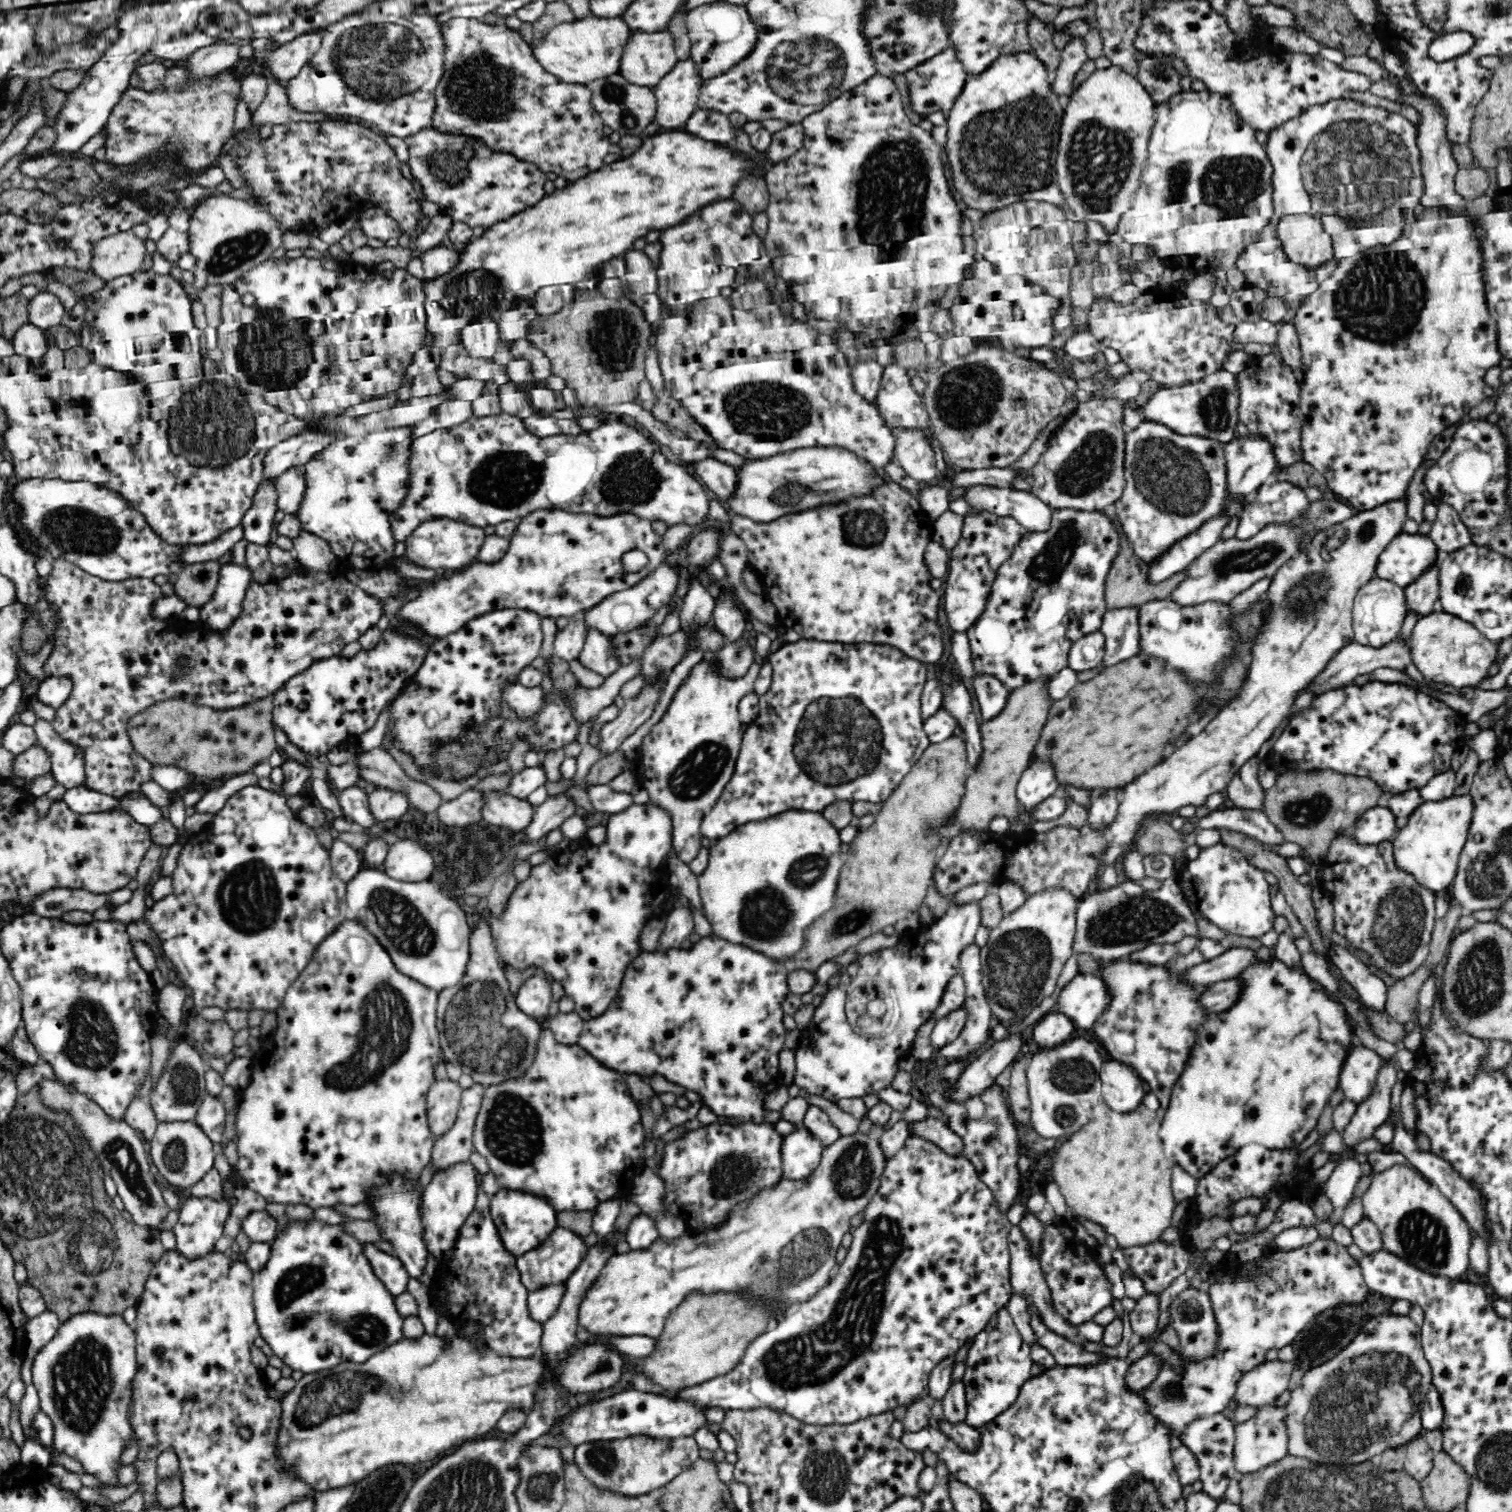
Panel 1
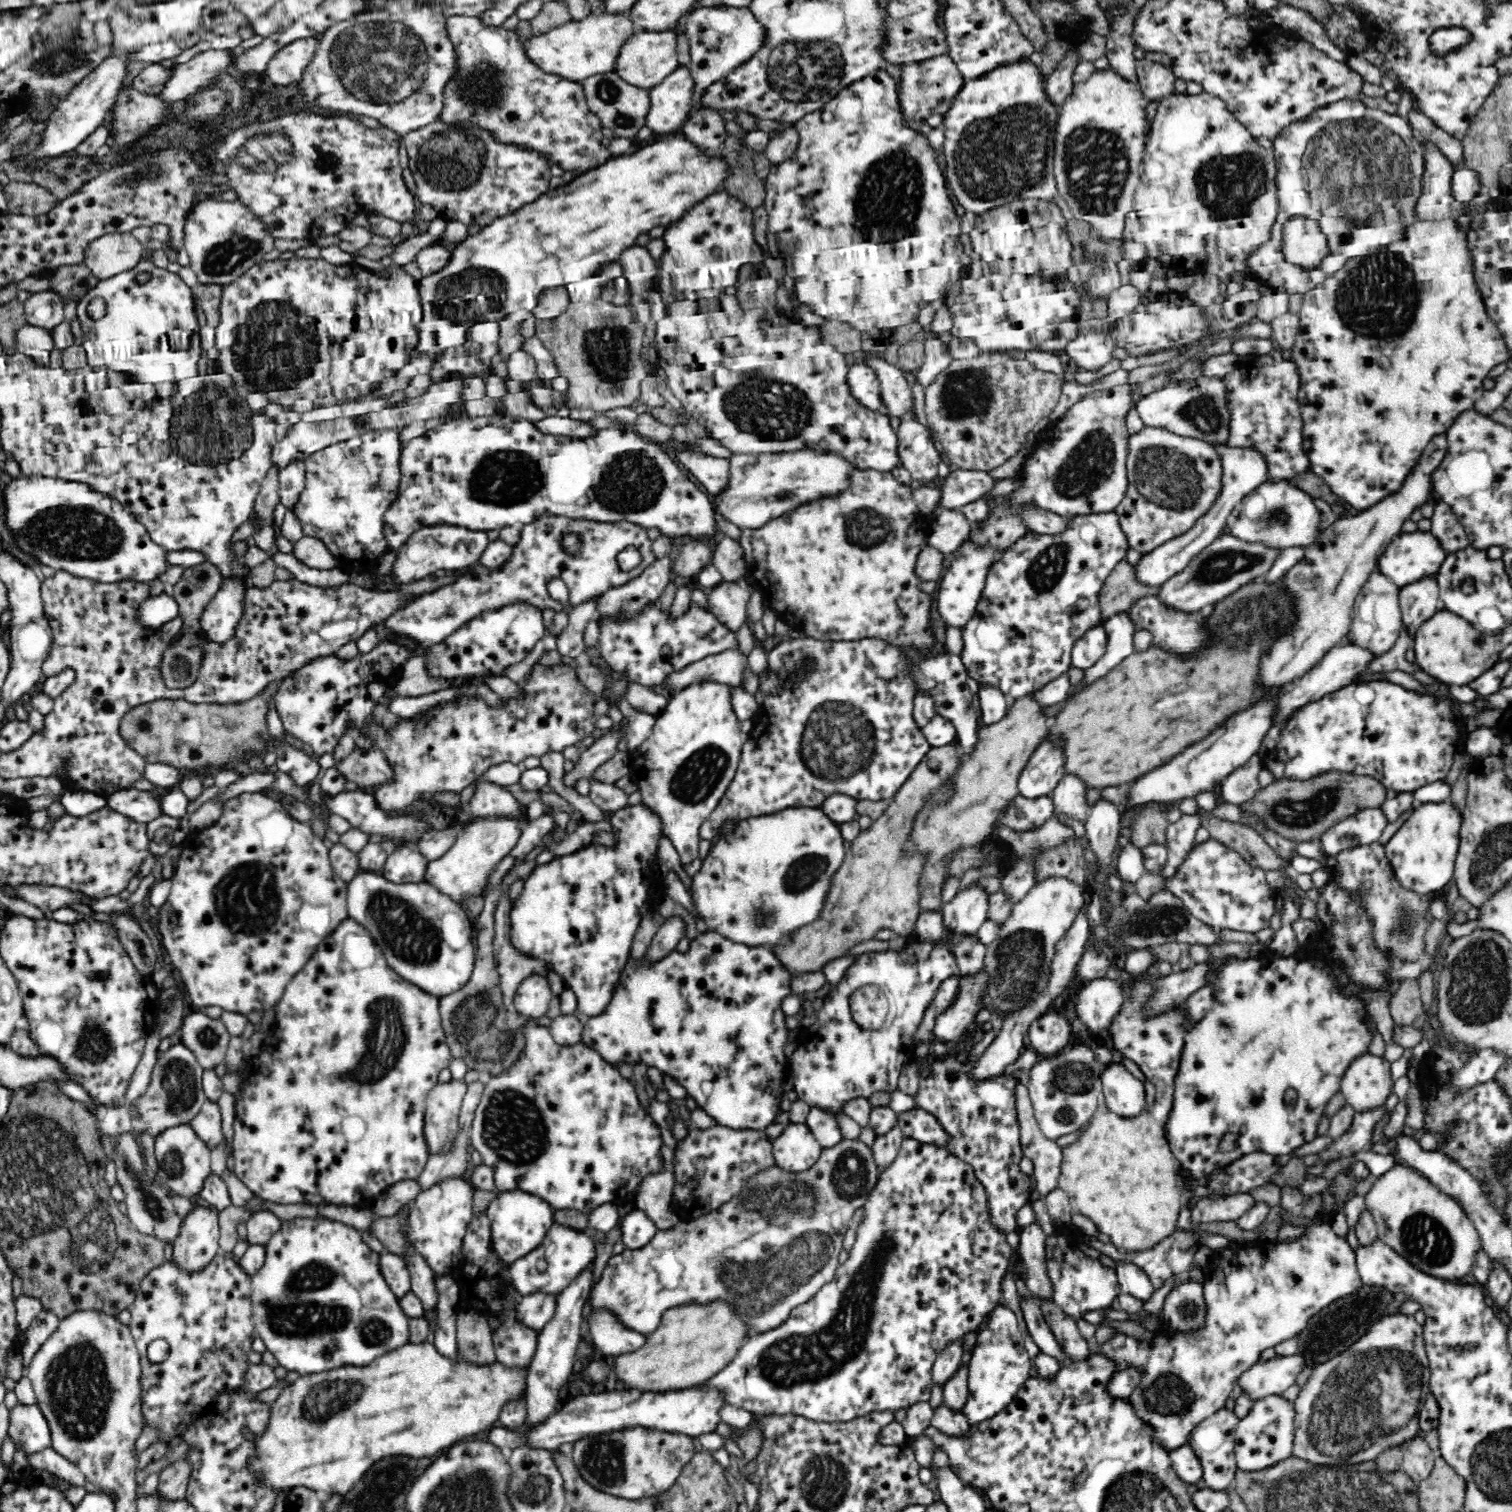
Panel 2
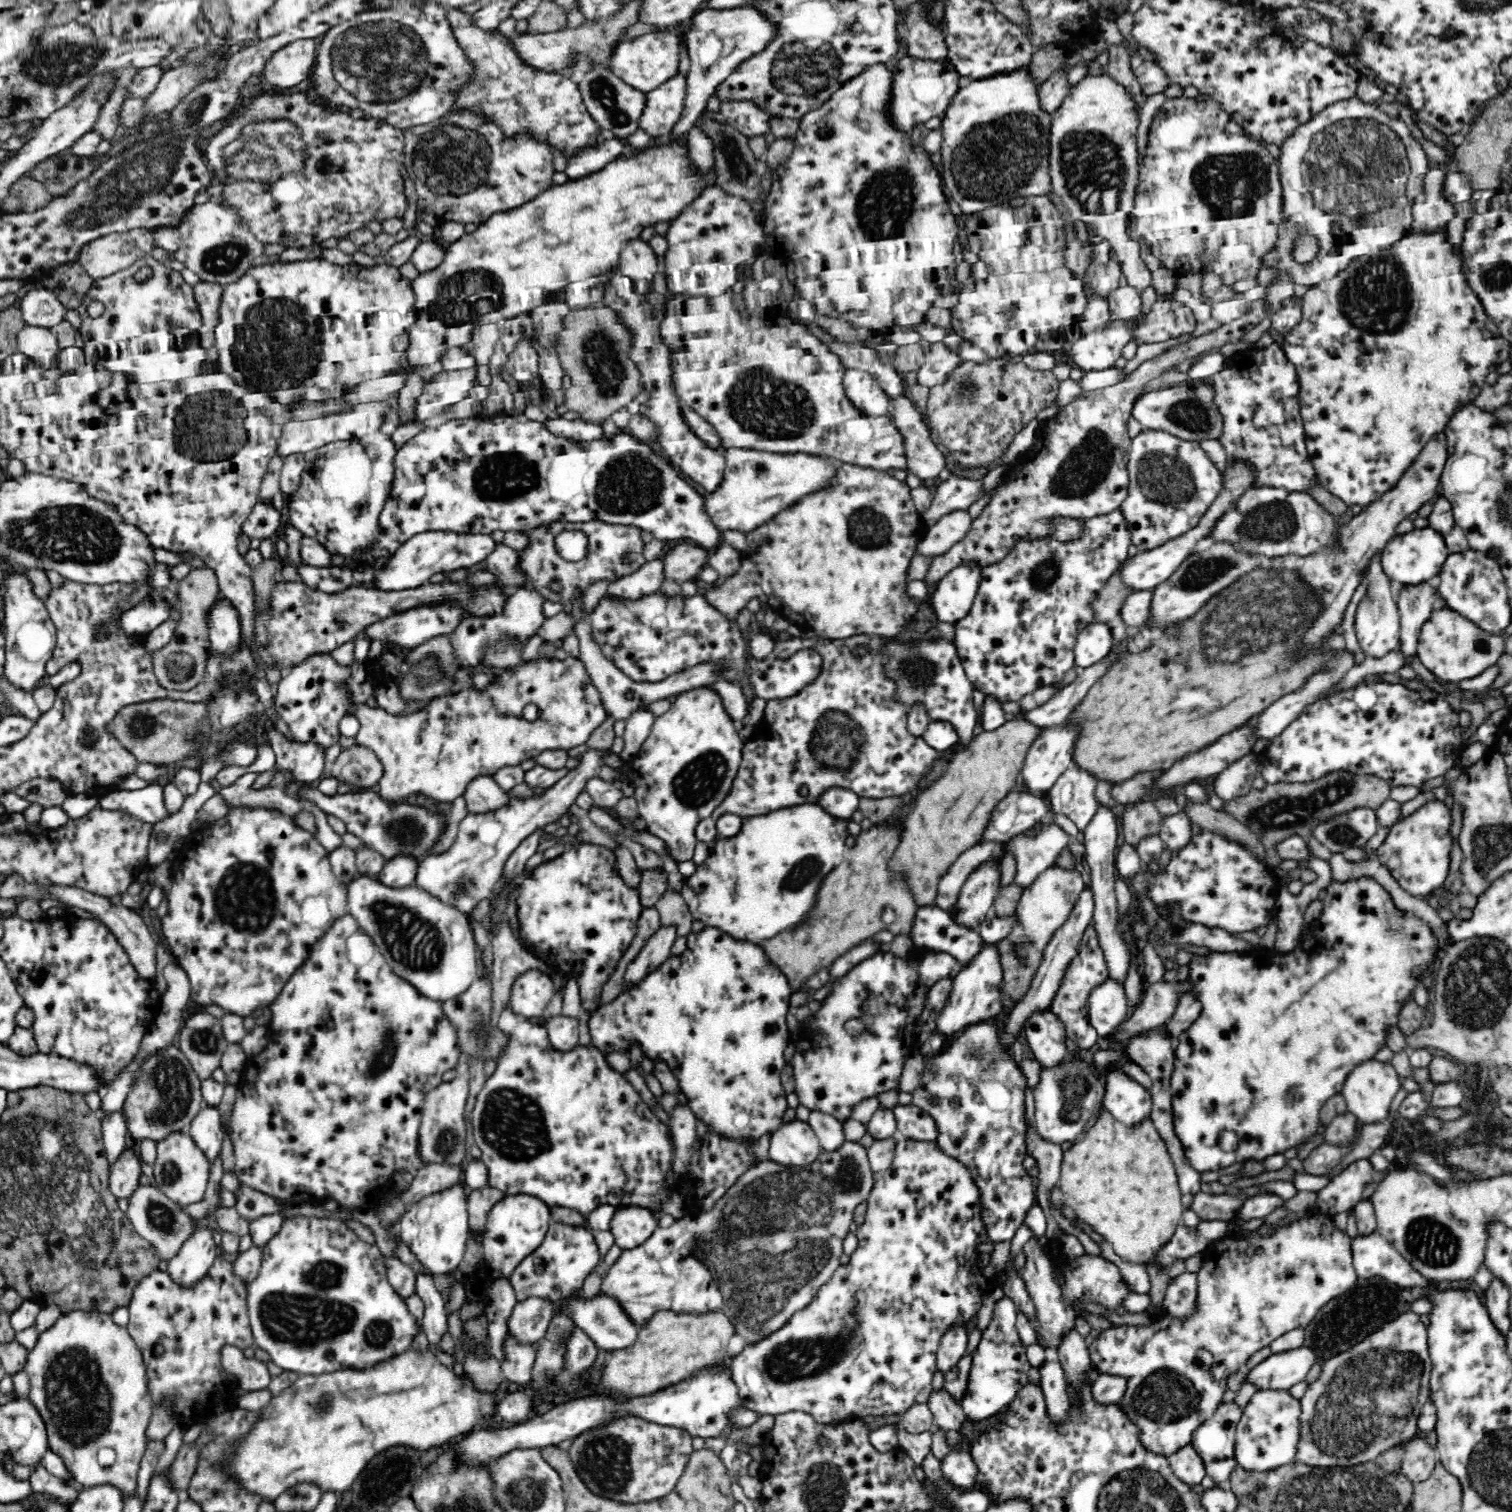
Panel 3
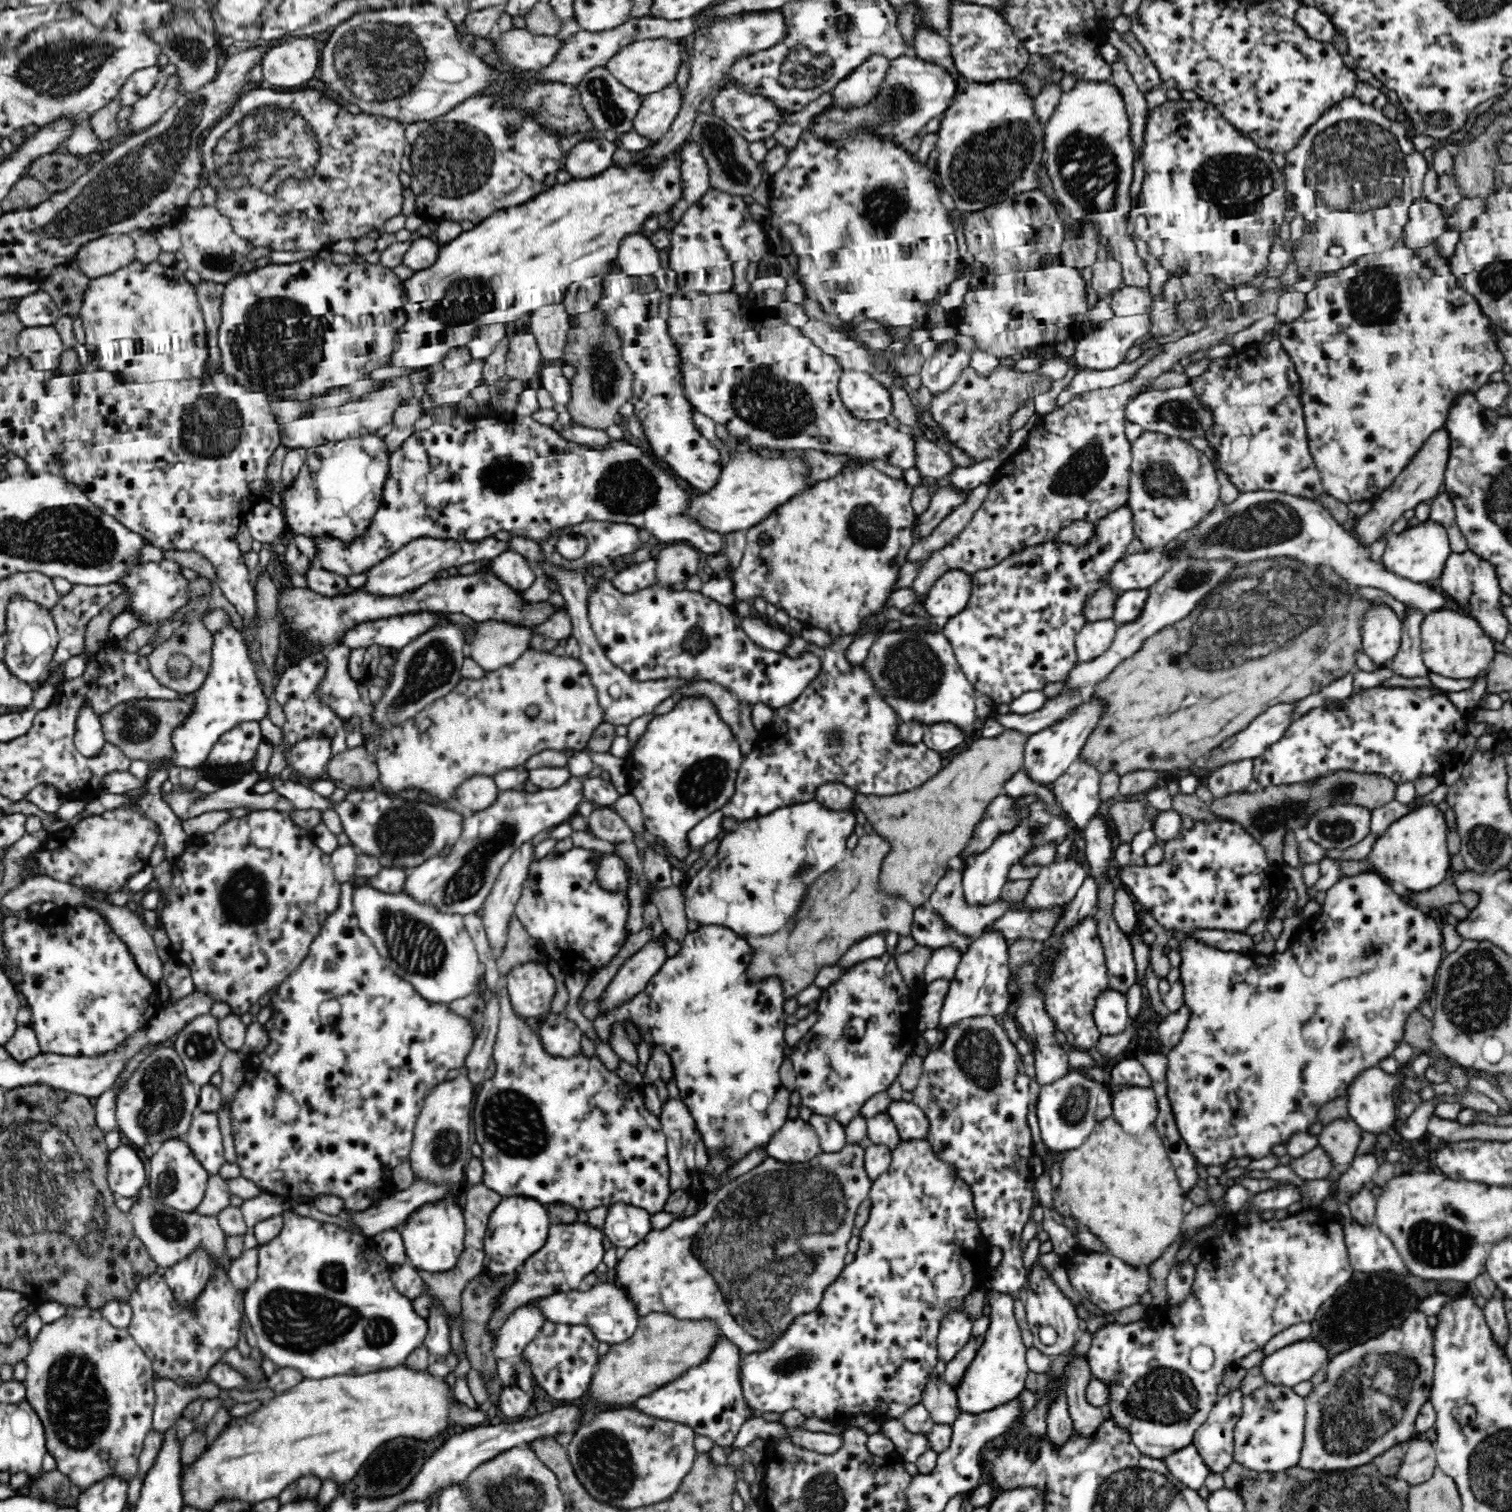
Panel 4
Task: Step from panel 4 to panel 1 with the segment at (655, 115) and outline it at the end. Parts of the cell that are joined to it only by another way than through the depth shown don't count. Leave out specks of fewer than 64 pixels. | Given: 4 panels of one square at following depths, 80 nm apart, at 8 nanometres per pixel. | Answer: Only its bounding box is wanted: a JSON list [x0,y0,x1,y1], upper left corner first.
[654,56,704,130]

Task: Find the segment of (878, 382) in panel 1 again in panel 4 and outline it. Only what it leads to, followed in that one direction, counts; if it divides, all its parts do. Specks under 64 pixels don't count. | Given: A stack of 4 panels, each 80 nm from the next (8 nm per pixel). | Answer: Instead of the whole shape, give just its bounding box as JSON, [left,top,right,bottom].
[839,370,892,419]

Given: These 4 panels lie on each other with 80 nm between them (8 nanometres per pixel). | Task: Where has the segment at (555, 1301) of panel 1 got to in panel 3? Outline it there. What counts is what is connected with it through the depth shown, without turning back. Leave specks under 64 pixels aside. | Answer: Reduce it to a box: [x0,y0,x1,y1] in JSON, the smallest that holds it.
[507,1296,555,1343]

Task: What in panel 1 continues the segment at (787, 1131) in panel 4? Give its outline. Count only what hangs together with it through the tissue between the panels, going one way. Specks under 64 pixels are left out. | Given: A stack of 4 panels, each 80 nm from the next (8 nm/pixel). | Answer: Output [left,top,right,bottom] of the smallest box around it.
[782,1126,823,1182]

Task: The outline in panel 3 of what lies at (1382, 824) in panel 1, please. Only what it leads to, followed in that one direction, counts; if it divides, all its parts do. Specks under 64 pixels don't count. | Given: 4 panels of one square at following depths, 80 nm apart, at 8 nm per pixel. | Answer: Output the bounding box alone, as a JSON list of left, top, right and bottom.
[1313,808,1381,854]

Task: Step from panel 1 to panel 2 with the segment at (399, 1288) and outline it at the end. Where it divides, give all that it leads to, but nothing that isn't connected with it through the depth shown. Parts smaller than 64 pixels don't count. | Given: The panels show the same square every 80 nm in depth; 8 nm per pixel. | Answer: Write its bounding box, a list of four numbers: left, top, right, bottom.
[378,1251,411,1298]

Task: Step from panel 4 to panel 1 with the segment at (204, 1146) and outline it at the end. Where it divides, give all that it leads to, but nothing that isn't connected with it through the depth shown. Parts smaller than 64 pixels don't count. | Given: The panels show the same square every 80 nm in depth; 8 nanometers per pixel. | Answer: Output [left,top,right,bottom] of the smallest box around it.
[195,1093,226,1141]

